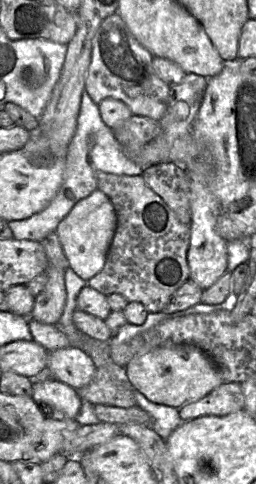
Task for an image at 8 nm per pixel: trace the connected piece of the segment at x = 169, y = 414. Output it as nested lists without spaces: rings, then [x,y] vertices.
[[[138,390],[135,392],[135,397],[138,406],[151,416],[151,428],[164,441],[183,423],[179,409],[152,402]]]

